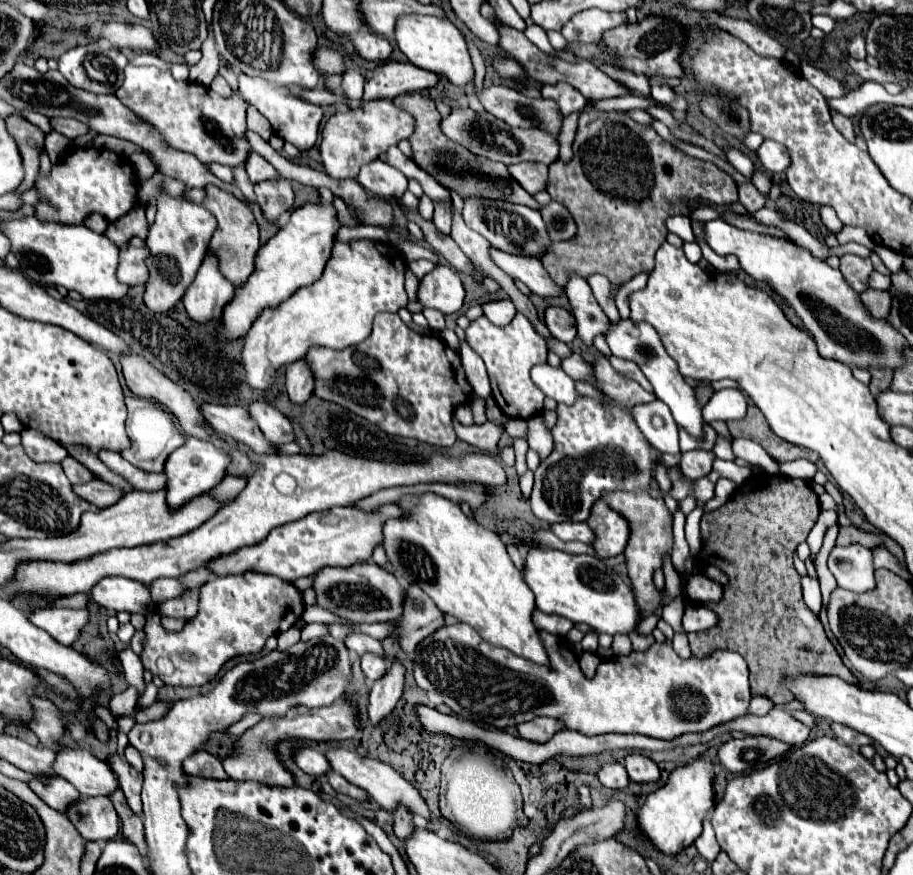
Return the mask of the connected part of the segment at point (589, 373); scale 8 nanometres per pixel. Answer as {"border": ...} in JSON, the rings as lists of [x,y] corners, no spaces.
{"border":[[[571,354],[569,358],[565,358],[561,362],[561,368],[573,378],[573,380],[583,380],[589,384],[597,384],[597,380],[593,380],[593,364],[583,360],[581,354]]]}

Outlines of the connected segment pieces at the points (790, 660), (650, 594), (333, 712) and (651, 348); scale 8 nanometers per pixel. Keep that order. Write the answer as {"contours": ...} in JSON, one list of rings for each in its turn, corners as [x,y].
{"contours":[[[[751,476],[743,486],[737,488],[737,492],[727,504],[703,514],[701,518],[703,548],[699,558],[703,564],[715,564],[725,570],[725,574],[729,576],[729,584],[723,588],[725,596],[721,602],[707,604],[707,608],[719,614],[721,622],[717,624],[717,628],[705,632],[689,632],[691,652],[697,658],[705,658],[715,650],[739,652],[749,664],[751,692],[769,696],[777,706],[795,700],[793,694],[785,688],[783,680],[787,678],[783,676],[839,676],[845,682],[855,682],[853,674],[847,670],[841,656],[825,636],[819,618],[805,606],[801,592],[801,576],[793,566],[793,552],[801,542],[805,542],[807,534],[817,522],[819,512],[819,498],[805,480],[793,480],[787,476]]],[[[653,480],[653,484],[649,484],[649,488],[645,490],[637,490],[637,492],[609,492],[609,496],[601,496],[601,500],[605,500],[609,504],[609,508],[617,508],[617,512],[621,512],[621,516],[625,516],[625,520],[629,520],[629,540],[625,546],[625,558],[627,558],[627,574],[631,578],[631,586],[633,592],[637,594],[637,602],[641,604],[641,616],[649,616],[654,610],[663,605],[663,589],[658,590],[651,578],[653,572],[657,568],[663,566],[663,558],[669,556],[673,552],[673,514],[671,510],[665,506],[661,496],[651,496],[649,490],[659,490],[657,480]]],[[[341,696],[335,704],[325,708],[293,708],[287,712],[285,718],[263,718],[257,726],[249,728],[237,742],[233,752],[223,758],[223,768],[233,780],[257,780],[263,784],[279,784],[279,786],[293,786],[295,776],[283,766],[277,744],[283,740],[311,740],[311,742],[341,742],[359,736],[359,728],[355,724],[353,708]]],[[[621,320],[617,324],[611,324],[611,330],[605,334],[607,338],[607,344],[613,352],[613,356],[617,358],[625,358],[625,360],[631,360],[635,362],[641,372],[645,374],[645,378],[651,382],[653,390],[655,390],[655,396],[665,402],[675,418],[675,422],[685,428],[693,438],[697,440],[703,440],[705,438],[705,420],[703,420],[703,406],[699,404],[697,396],[695,396],[695,390],[685,382],[685,378],[681,376],[679,368],[677,368],[677,362],[665,352],[657,332],[653,330],[651,324],[645,324],[645,322],[631,322],[631,320]]]]}

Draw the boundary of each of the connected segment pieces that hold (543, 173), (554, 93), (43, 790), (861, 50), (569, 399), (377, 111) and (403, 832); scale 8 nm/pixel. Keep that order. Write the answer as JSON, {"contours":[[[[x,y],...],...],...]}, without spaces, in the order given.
{"contours":[[[[521,162],[521,164],[513,164],[509,168],[509,174],[529,192],[529,194],[537,194],[545,190],[545,182],[547,182],[547,166],[545,164],[537,164],[537,162]]],[[[566,82],[544,84],[541,88],[543,98],[554,100],[564,116],[583,108],[587,100],[584,96]]],[[[61,776],[39,778],[39,780],[29,782],[29,786],[47,806],[55,808],[61,814],[65,814],[65,808],[69,808],[73,800],[81,798],[77,796],[77,790],[73,788],[73,784],[69,784],[67,780],[61,780]]],[[[855,36],[855,38],[851,38],[851,42],[849,42],[849,46],[847,46],[847,52],[853,56],[853,58],[857,58],[857,60],[865,60],[865,40],[863,40],[863,36]]],[[[539,364],[531,370],[531,378],[543,390],[545,396],[553,398],[559,404],[573,404],[573,400],[577,398],[575,382],[561,368]]],[[[391,100],[367,102],[363,104],[361,110],[339,112],[331,116],[323,128],[323,140],[319,150],[325,172],[335,180],[343,180],[347,176],[355,178],[359,174],[361,164],[375,160],[389,146],[397,144],[403,138],[409,138],[411,134],[413,134],[413,118],[407,112],[395,108]]],[[[398,806],[393,812],[393,820],[395,835],[404,841],[413,831],[413,816],[405,806]]]]}

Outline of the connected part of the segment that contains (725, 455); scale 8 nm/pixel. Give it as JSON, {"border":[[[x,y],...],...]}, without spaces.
{"border":[[[717,436],[717,442],[715,442],[715,446],[713,446],[713,452],[715,452],[715,456],[717,458],[721,458],[721,460],[733,460],[735,456],[733,456],[733,452],[731,452],[731,442],[725,438],[725,436]]]}

